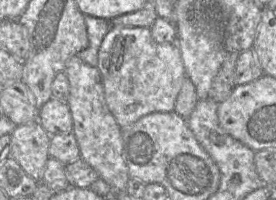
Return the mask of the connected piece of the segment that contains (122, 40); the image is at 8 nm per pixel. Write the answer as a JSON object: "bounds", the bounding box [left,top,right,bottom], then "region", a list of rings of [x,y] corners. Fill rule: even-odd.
{"bounds":[97,27,187,129],"region":[[[110,27],[98,51],[97,69],[102,77],[107,106],[122,129],[152,113],[174,112],[177,96],[187,78],[178,45],[156,42],[150,27]]]}

